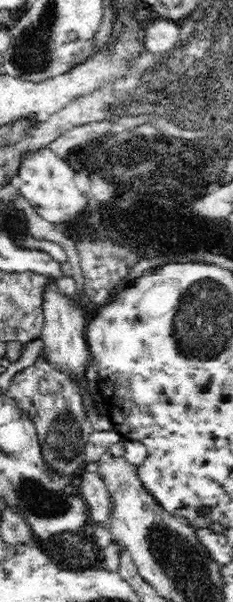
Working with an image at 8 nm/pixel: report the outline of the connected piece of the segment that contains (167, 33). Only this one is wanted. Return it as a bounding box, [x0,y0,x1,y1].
[143,16,182,53]

